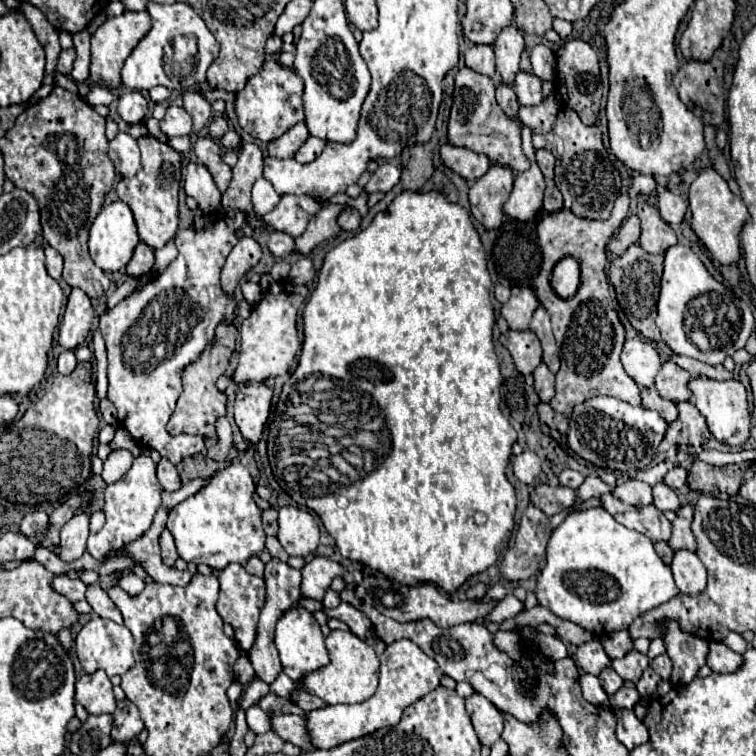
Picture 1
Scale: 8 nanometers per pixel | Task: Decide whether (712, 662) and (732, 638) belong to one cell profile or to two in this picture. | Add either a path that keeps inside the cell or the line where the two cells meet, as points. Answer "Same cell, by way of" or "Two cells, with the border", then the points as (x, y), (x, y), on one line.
Two cells, with the border (723, 641), (723, 644), (725, 644), (727, 648), (730, 648), (731, 650), (733, 650), (733, 652), (742, 655)

